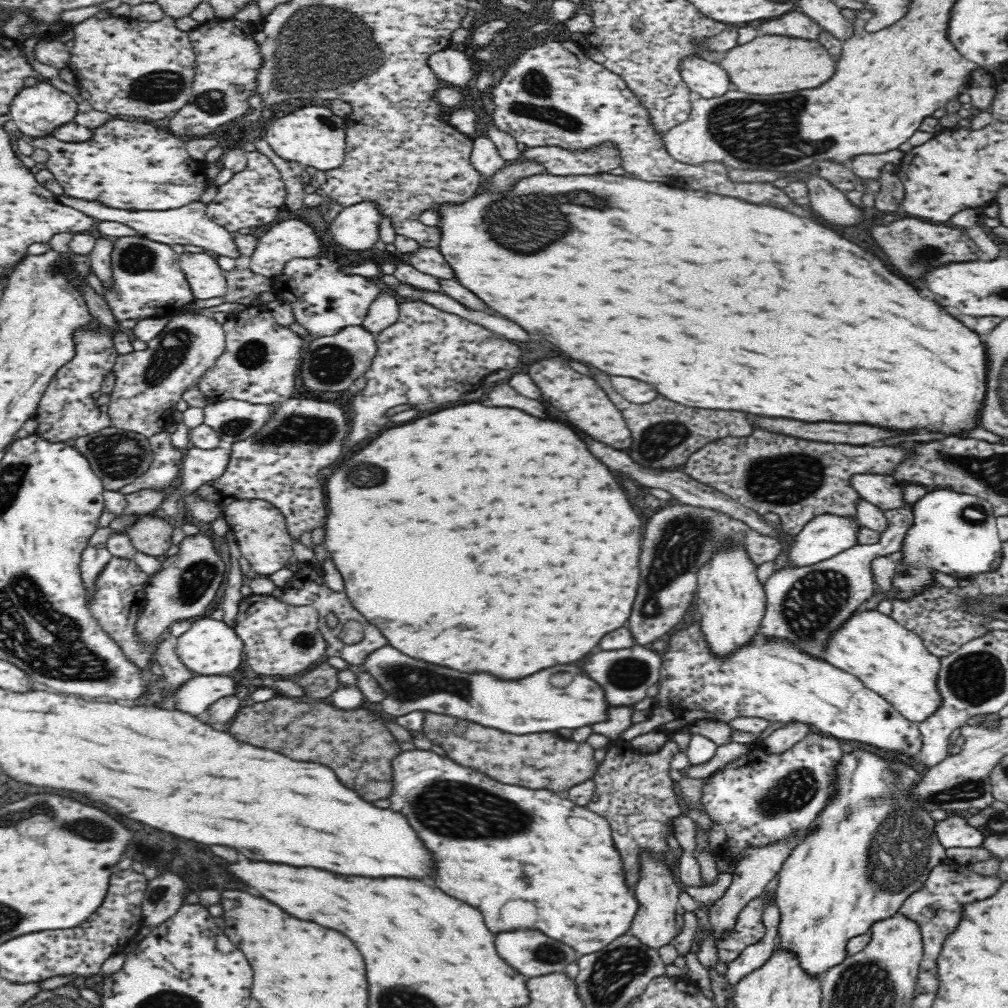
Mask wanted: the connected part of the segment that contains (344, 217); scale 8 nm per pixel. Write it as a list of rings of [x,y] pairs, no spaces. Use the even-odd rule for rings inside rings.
[[[362,200],[358,204],[346,206],[330,223],[333,239],[352,252],[364,252],[378,242],[378,226],[382,215],[377,204]]]

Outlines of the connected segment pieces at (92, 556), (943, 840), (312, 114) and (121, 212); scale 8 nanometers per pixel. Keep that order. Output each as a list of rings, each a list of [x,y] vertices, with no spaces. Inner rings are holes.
[[[106,545],[89,546],[82,551],[80,576],[86,587],[86,598],[89,602],[94,600],[93,592],[97,576],[101,574],[101,570],[105,568],[112,557],[112,553],[108,551]]]
[[[950,813],[949,817],[941,822],[937,822],[934,826],[936,837],[940,845],[944,848],[978,848],[985,846],[986,837],[982,835],[976,828],[973,828],[966,822],[966,813]]]
[[[302,107],[282,118],[272,118],[266,128],[265,141],[278,156],[288,162],[300,162],[311,171],[329,171],[338,168],[345,159],[345,123],[344,117],[332,113],[328,107]]]
[[[64,195],[57,196],[58,202],[68,207],[75,208],[80,212],[86,213],[94,220],[104,222],[119,222],[133,228],[136,235],[148,237],[154,242],[162,244],[192,244],[192,246],[200,246],[206,252],[210,252],[216,256],[228,256],[228,258],[240,258],[241,254],[237,249],[233,233],[226,230],[222,225],[216,224],[208,215],[206,215],[207,204],[201,201],[194,201],[186,206],[170,209],[168,211],[157,210],[139,210],[135,211],[130,208],[114,208],[110,205],[102,203],[102,201],[90,201],[84,199],[75,199]]]

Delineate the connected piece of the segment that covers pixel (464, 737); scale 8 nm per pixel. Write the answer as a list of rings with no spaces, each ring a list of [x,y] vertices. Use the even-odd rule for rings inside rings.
[[[424,711],[422,731],[433,744],[440,745],[452,761],[476,768],[498,782],[522,784],[524,788],[548,789],[565,795],[573,786],[582,785],[596,774],[595,749],[586,742],[562,740],[554,732],[538,732],[534,736],[510,736],[496,728],[482,728],[460,718]]]

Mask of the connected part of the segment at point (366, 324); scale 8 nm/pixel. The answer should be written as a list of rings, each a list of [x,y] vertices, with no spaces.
[[[380,291],[380,294],[369,306],[369,311],[363,320],[363,327],[372,334],[386,330],[396,324],[399,317],[399,303],[390,294]]]

